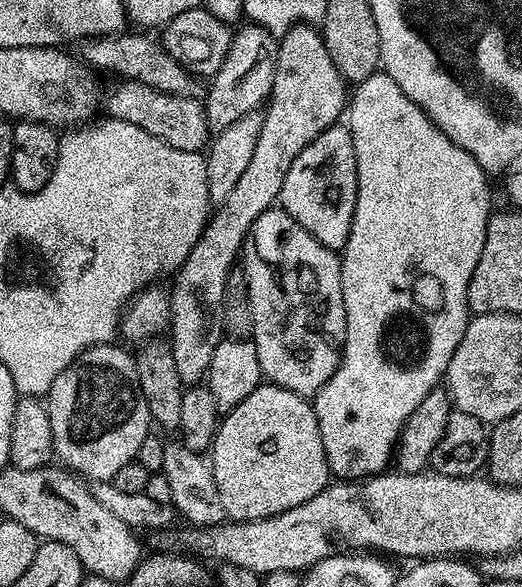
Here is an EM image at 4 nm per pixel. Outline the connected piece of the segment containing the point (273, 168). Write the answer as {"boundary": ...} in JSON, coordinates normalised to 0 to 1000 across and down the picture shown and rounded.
{"boundary":[[[590,39],[559,44],[534,65],[529,80],[529,112],[525,114],[525,141],[521,164],[513,167],[502,186],[502,223],[494,223],[494,244],[487,250],[487,264],[471,291],[458,302],[456,312],[443,322],[441,332],[420,344],[404,358],[398,378],[391,382],[379,414],[356,434],[333,470],[326,492],[326,586],[333,598],[333,618],[341,625],[341,639],[349,642],[354,659],[381,656],[398,641],[402,612],[410,612],[410,598],[431,572],[429,564],[429,497],[433,475],[446,465],[450,448],[462,436],[467,411],[475,404],[475,390],[502,366],[502,359],[523,354],[536,341],[540,312],[548,312],[548,291],[556,291],[556,278],[579,264],[579,257],[609,228],[646,211],[661,198],[663,181],[670,170],[670,152],[657,128],[640,114],[640,101],[632,101],[632,87],[625,87],[615,51]]]}

